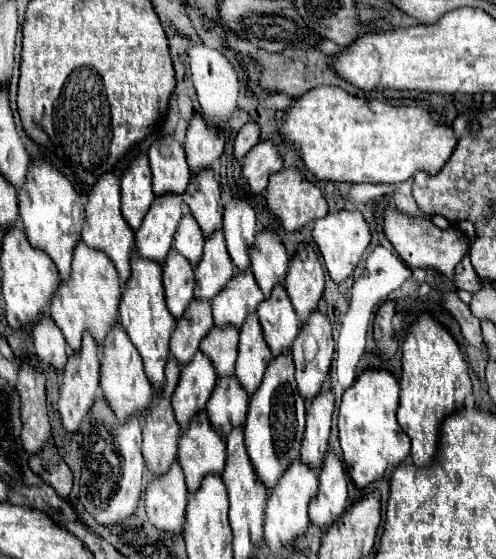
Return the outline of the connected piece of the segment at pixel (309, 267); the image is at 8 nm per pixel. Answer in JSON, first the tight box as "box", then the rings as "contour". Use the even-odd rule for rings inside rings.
{"box":[285,246,325,322],"contour":[[[299,246],[291,258],[285,290],[301,322],[307,322],[319,310],[325,290],[325,274],[313,246]]]}

